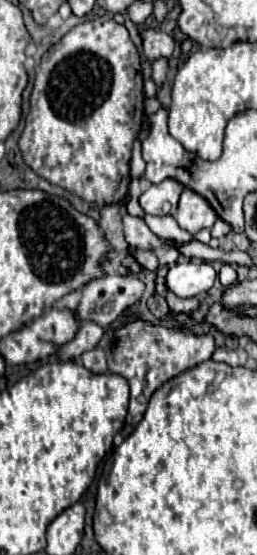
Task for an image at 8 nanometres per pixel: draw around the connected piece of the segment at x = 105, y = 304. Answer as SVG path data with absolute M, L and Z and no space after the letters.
M133 273L105 275L93 279L81 297L77 311L79 321L95 321L101 327L113 325L125 307L137 303L145 291L145 285Z

